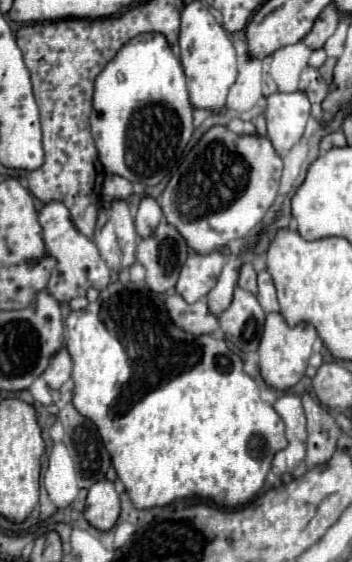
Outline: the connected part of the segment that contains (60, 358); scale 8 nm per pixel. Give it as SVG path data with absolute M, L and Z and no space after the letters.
M61 348L49 362L49 368L43 372L43 380L53 388L59 390L69 378L71 378L71 368L73 360L67 352L67 348Z

